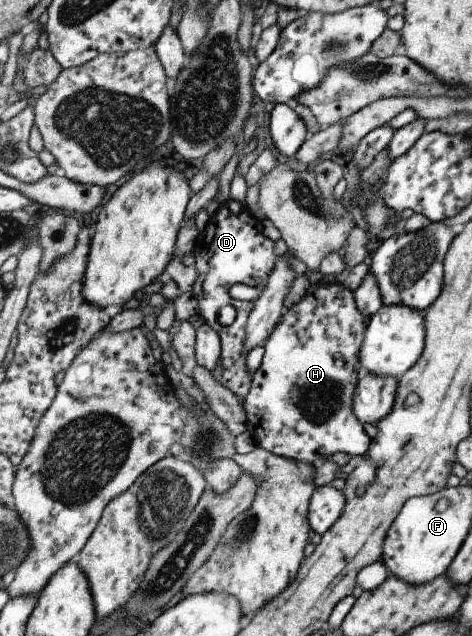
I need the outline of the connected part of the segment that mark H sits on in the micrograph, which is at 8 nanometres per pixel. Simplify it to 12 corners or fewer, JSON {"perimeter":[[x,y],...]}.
{"perimeter":[[309,285],[243,400],[256,446],[367,452],[351,408],[369,316]]}

